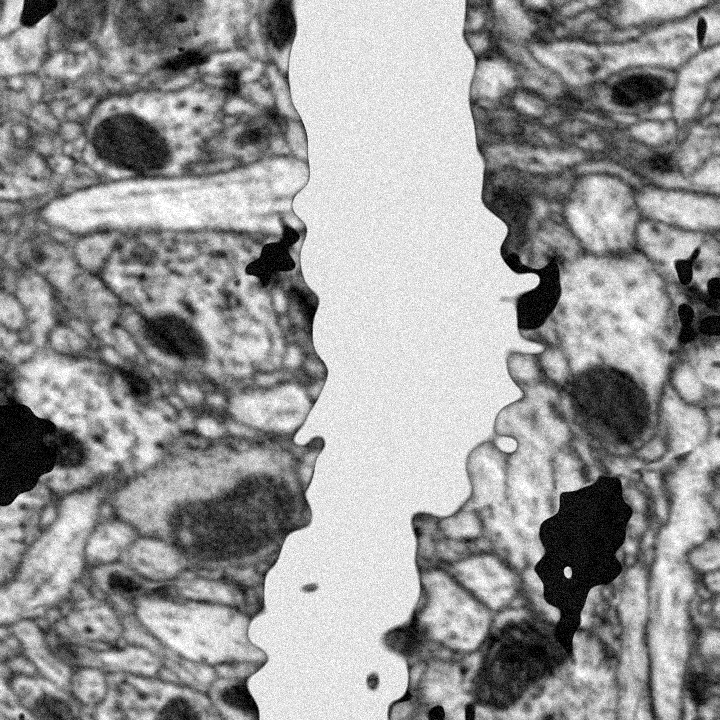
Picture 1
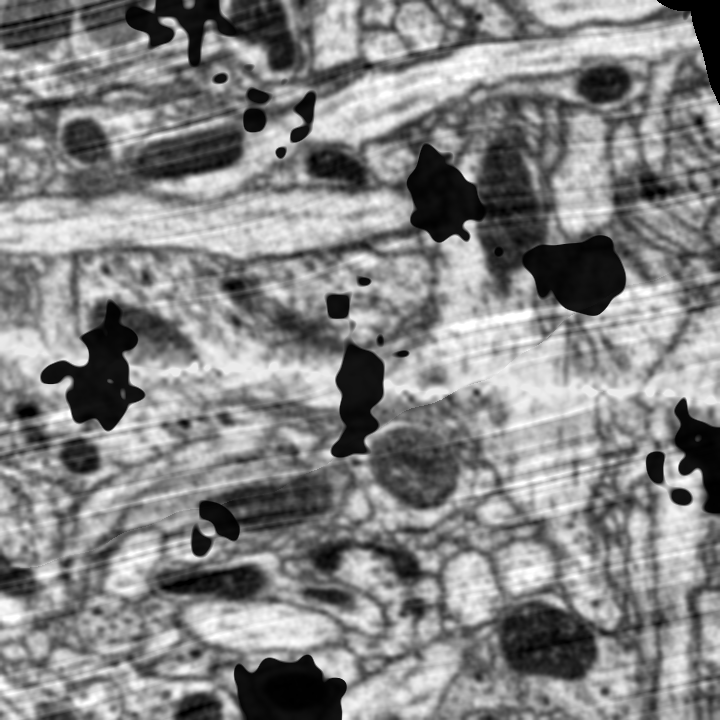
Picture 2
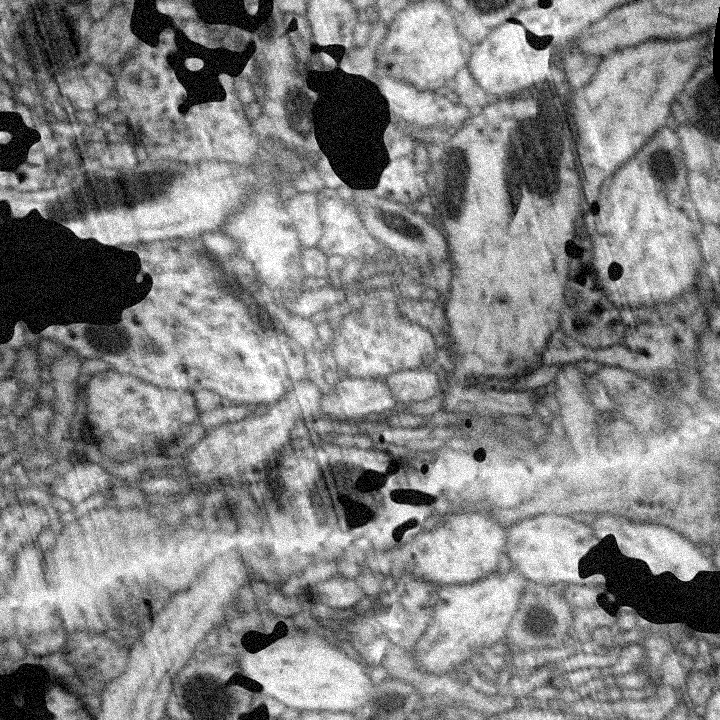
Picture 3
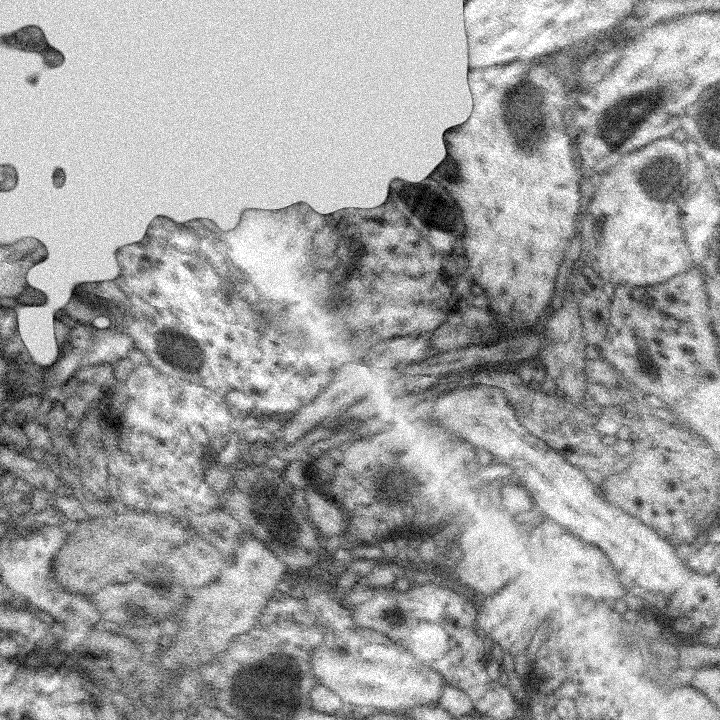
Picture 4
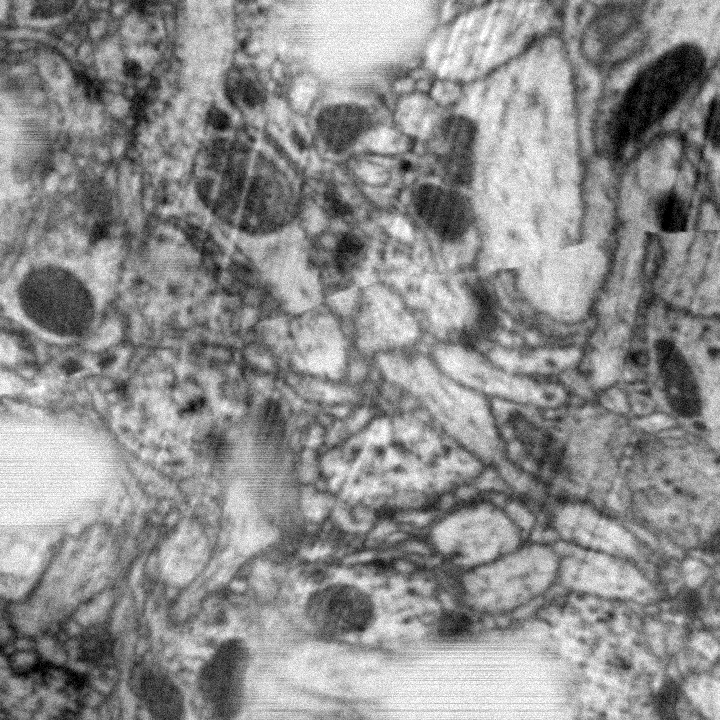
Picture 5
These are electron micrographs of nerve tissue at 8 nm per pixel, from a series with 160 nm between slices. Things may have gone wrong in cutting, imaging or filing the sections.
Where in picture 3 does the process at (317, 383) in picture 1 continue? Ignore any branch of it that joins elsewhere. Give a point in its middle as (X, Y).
(419, 385)

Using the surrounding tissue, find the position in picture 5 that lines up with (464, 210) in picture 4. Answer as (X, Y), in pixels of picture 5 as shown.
(464, 219)

